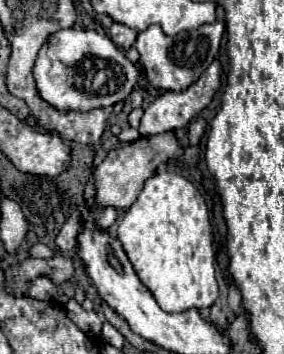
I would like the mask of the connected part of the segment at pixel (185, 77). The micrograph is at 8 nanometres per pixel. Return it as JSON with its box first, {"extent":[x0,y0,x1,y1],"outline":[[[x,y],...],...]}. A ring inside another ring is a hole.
{"extent":[135,21,225,91],"outline":[[[217,21],[211,25],[201,25],[191,31],[183,31],[175,37],[169,37],[161,31],[159,25],[149,25],[145,31],[137,35],[137,41],[135,41],[135,49],[139,51],[139,63],[143,65],[147,81],[155,89],[185,91],[201,77],[201,73],[211,65],[211,61],[219,53],[223,31],[225,31],[225,25]]]}

